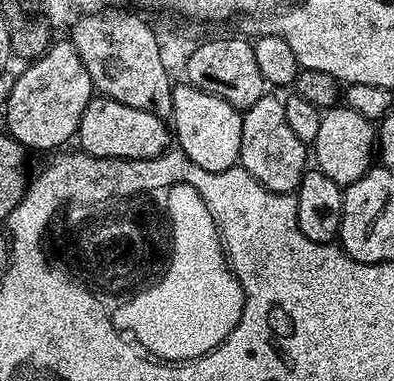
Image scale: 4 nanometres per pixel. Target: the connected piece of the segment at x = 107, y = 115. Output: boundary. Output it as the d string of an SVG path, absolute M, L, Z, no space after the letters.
M104 96L94 97L79 120L75 135L81 141L80 149L96 158L118 158L119 160L147 160L166 153L171 146L171 130L166 119L139 108L127 108L119 100Z

